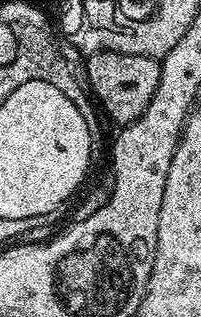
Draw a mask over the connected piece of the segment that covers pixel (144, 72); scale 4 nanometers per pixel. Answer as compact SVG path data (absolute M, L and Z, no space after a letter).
M111 51L92 53L86 60L86 81L106 117L108 114L119 126L135 121L144 112L156 92L157 82L160 81L160 61L152 56Z

